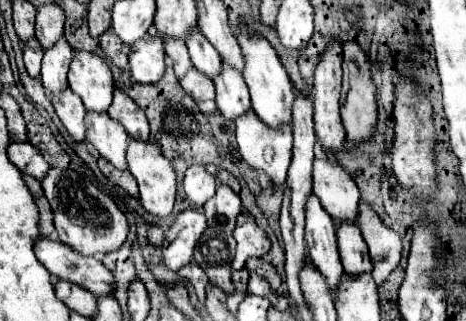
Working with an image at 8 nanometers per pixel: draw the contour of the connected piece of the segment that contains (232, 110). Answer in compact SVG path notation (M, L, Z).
M223 63L219 79L215 79L215 87L217 87L217 107L223 113L223 117L235 119L251 107L243 75L233 67L227 67L227 63Z

